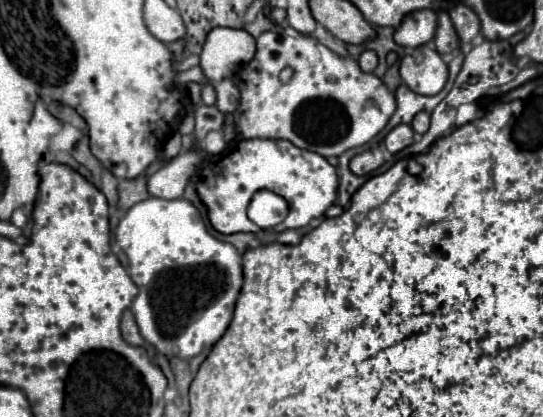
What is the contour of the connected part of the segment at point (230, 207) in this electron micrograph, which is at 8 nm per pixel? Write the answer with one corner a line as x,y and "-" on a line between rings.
240,139
222,159
218,165
208,165
202,173
202,179
198,183
198,195
202,199
202,203
208,207
208,217
210,223
214,225
216,231
230,235
230,233
256,233
260,231
258,225
254,225
248,217
246,217
246,209
252,201
252,195
260,189
268,189
274,191
278,195
282,195
288,203
290,203
290,211
288,217
282,221
282,225
276,227
276,231
280,229
298,229
298,227
306,227
312,219
318,219
326,213
326,209
330,205
336,203
336,193
338,193
338,175
336,169
318,153
306,151
306,149
298,149
296,145
292,145
290,141
284,139

